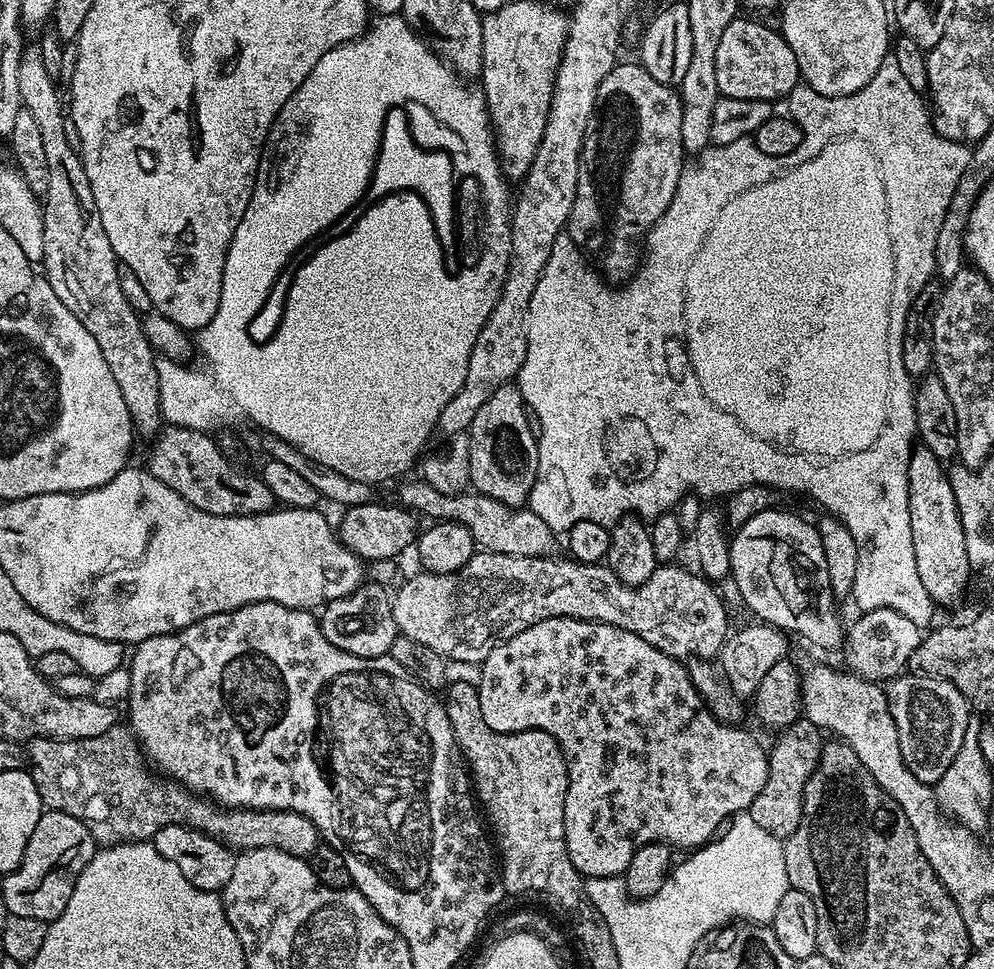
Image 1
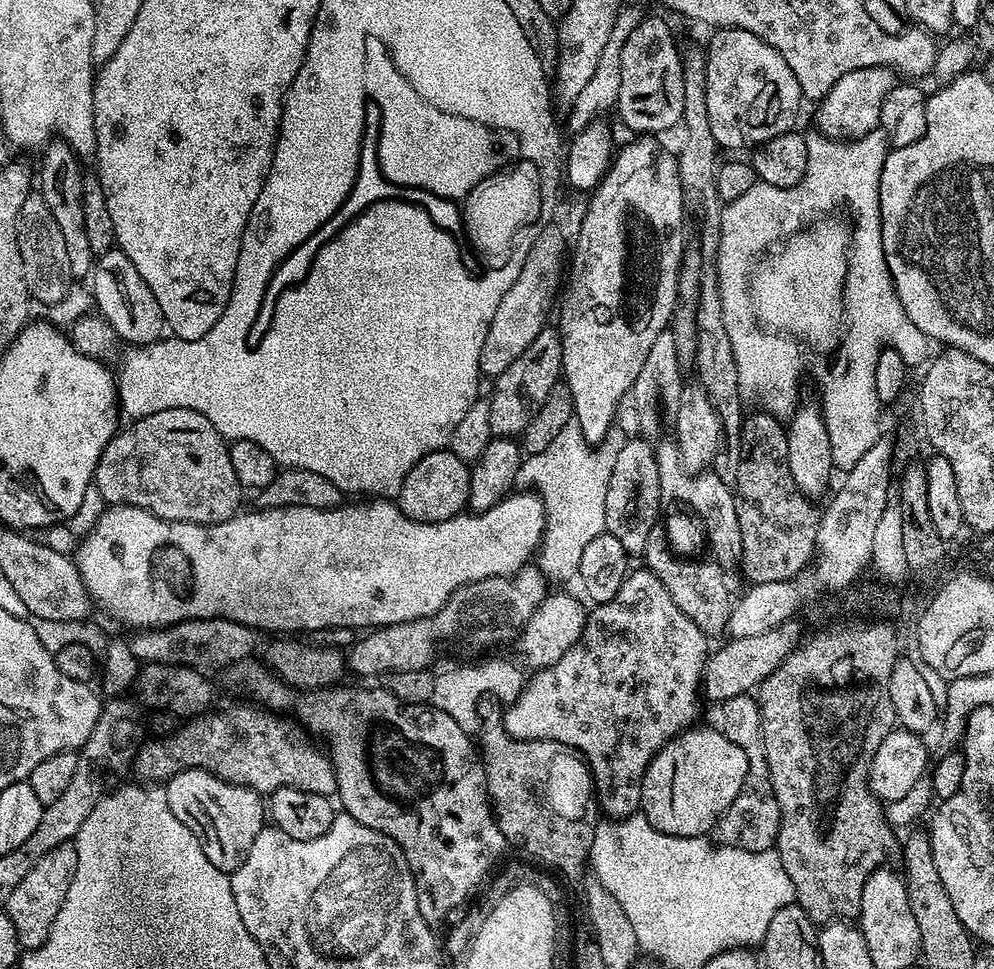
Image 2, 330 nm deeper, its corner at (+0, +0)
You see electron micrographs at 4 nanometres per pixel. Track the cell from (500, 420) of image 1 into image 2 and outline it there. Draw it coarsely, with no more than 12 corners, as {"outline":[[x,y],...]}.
{"outline":[[547,326],[495,377],[490,426],[516,438],[561,383],[560,333]]}

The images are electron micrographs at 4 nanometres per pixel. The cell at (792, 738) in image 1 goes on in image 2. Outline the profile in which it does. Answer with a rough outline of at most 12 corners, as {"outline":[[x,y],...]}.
{"outline":[[760,701],[709,703],[706,720],[746,750],[742,790],[710,833],[767,852],[780,807],[766,762]]}

